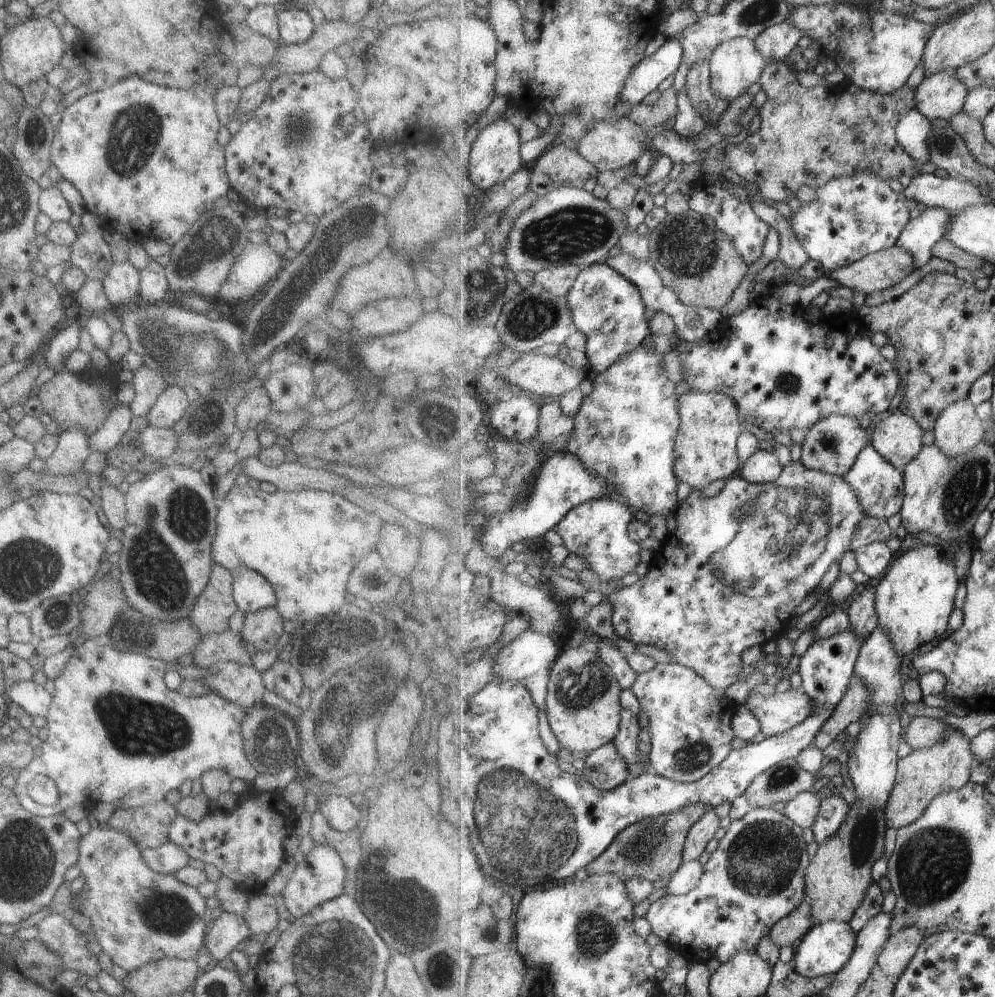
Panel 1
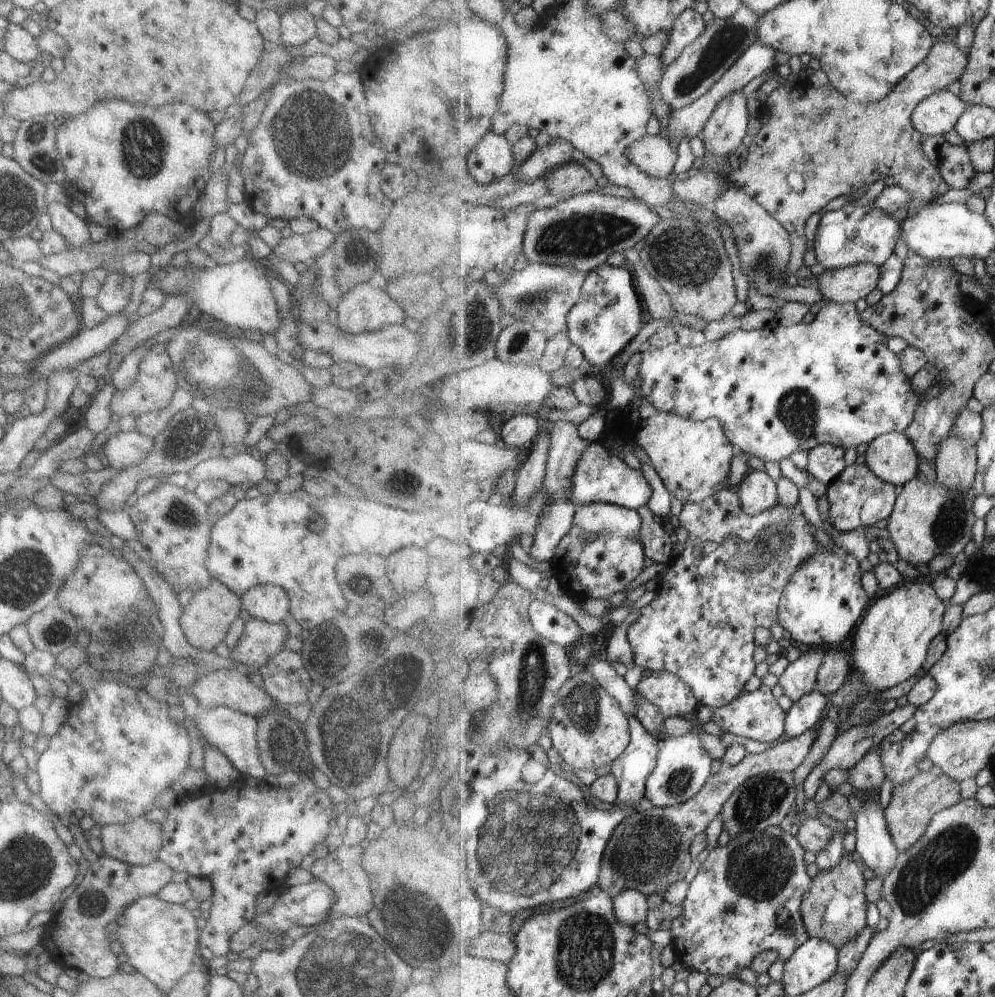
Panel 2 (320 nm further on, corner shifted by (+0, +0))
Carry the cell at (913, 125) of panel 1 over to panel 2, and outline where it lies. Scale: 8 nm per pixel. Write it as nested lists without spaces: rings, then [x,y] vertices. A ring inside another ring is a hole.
[[[944,135],[924,137],[924,151],[940,169],[950,187],[963,190],[977,174],[967,145],[953,145]]]

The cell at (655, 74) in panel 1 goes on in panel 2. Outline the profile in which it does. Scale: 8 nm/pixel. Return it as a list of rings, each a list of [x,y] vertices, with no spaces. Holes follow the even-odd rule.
[[[692,9],[683,12],[680,18],[676,20],[671,38],[661,56],[665,68],[675,62],[685,47],[697,40],[707,30],[708,25],[709,23],[703,20],[703,16],[699,12]]]

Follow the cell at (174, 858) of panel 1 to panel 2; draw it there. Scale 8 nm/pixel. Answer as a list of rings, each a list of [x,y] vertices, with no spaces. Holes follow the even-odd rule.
[[[98,855],[81,876],[81,882],[69,898],[63,901],[63,908],[57,911],[47,925],[41,940],[51,961],[64,968],[75,968],[89,977],[108,977],[119,970],[117,953],[109,946],[109,931],[105,926],[115,921],[137,897],[155,895],[170,881],[174,870],[158,858],[146,865],[130,865],[114,858]]]

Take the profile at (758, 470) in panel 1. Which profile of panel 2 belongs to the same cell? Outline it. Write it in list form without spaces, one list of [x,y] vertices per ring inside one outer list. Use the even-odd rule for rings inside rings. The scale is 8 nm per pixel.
[[[751,471],[737,487],[742,509],[754,517],[778,504],[778,484],[767,472]]]

